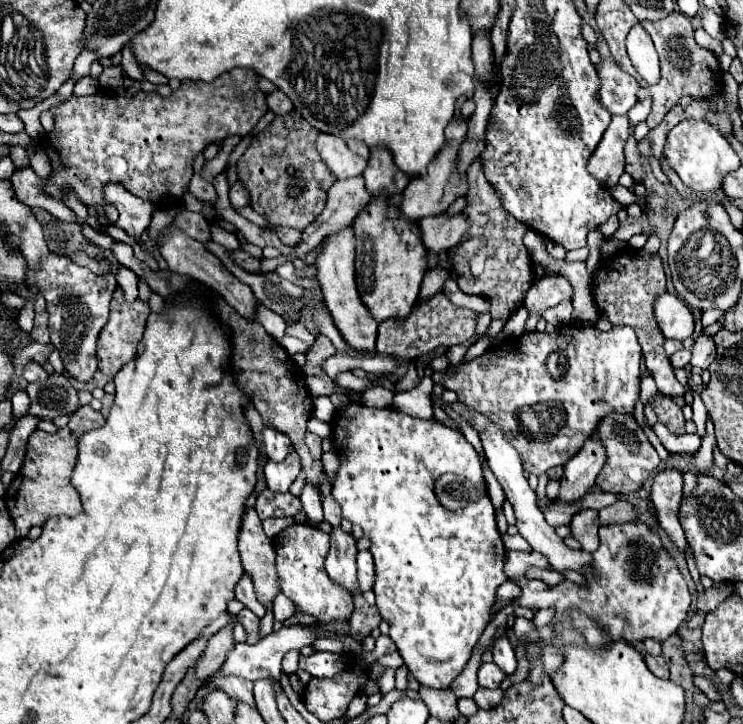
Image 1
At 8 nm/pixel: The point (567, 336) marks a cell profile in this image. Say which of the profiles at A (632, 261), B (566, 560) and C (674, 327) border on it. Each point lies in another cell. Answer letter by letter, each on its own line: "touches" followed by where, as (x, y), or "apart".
A: touches (635, 334)
B: touches (498, 427)
C: apart

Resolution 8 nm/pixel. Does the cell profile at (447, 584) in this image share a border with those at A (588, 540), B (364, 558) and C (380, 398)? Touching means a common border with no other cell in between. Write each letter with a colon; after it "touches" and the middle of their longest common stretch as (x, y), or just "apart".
A: apart
B: touches (374, 567)
C: touches (374, 407)

